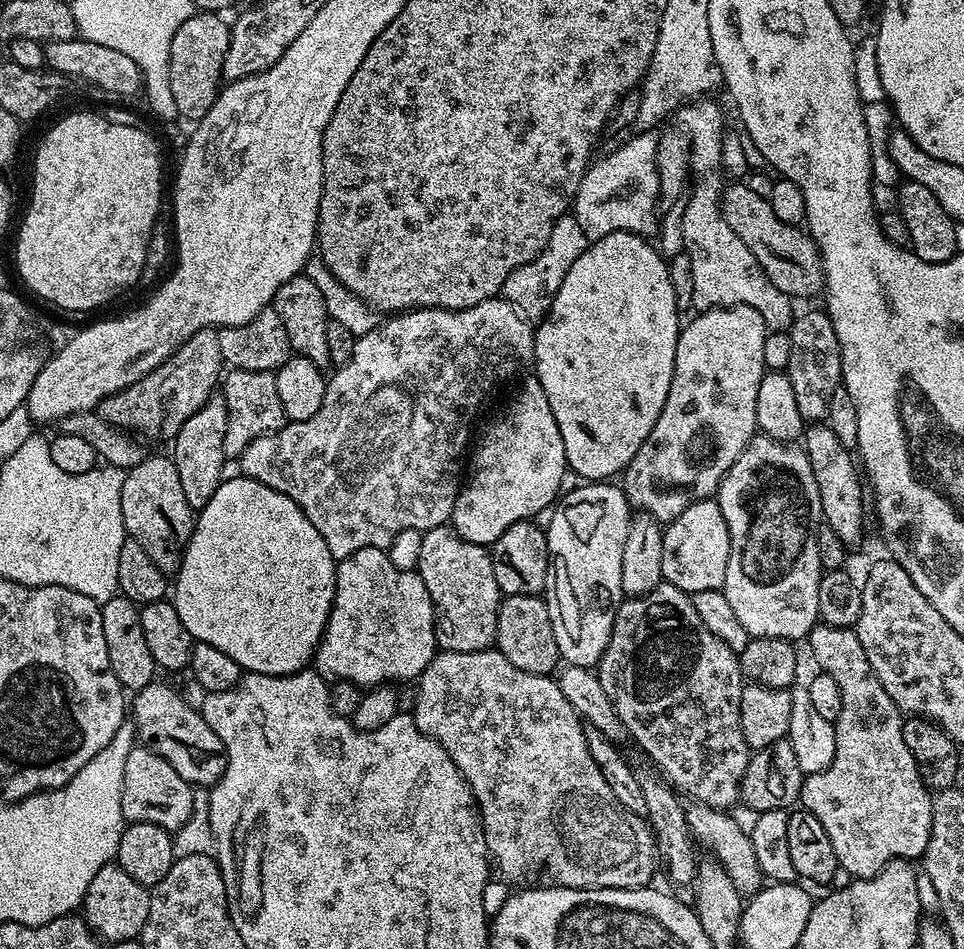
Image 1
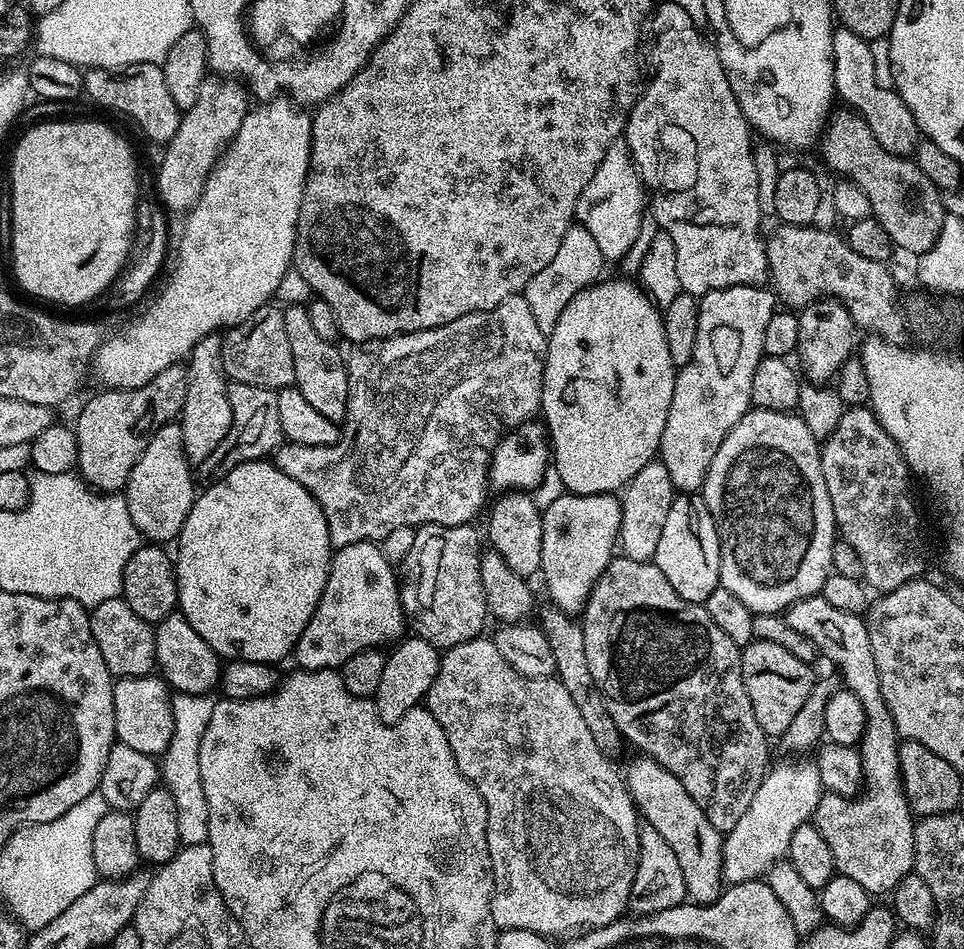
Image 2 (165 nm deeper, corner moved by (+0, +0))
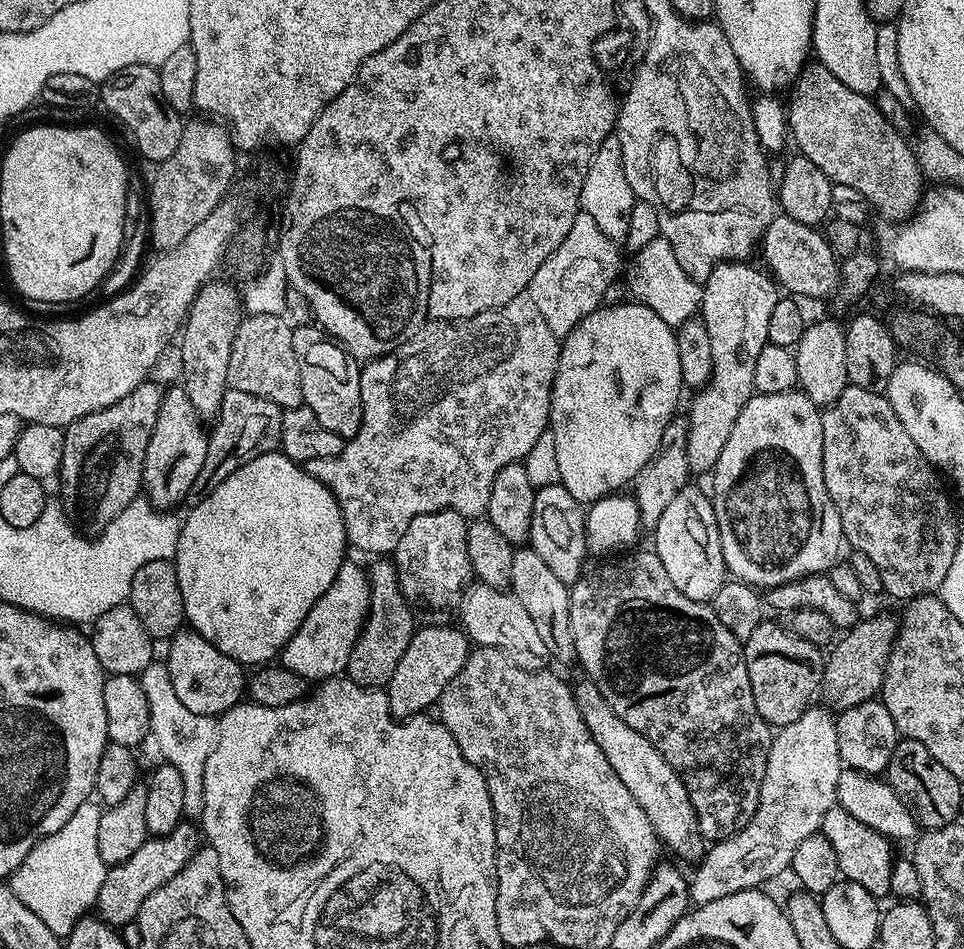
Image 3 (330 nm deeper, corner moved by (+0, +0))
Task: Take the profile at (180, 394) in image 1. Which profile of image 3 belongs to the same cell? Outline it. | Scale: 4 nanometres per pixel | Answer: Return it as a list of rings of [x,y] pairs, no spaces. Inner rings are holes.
[[[152,383],[139,384],[130,394],[126,394],[126,398],[114,402],[114,406],[86,414],[86,418],[75,420],[65,431],[62,466],[58,473],[60,492],[64,495],[62,507],[73,525],[89,538],[99,537],[106,526],[110,526],[110,522],[114,522],[114,518],[118,518],[118,514],[122,514],[122,510],[126,510],[126,506],[141,495],[146,450],[150,446],[150,434],[164,397],[162,388]]]

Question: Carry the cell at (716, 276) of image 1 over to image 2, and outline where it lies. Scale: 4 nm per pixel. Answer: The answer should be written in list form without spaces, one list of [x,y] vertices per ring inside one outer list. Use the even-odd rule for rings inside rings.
[[[671,2],[664,4],[657,3],[654,8],[654,20],[660,28],[664,28],[656,36],[656,73],[652,76],[652,81],[647,81],[646,87],[641,91],[640,98],[636,105],[632,107],[632,112],[628,116],[628,126],[626,129],[626,139],[628,149],[632,152],[632,161],[636,163],[636,172],[644,182],[645,189],[650,193],[650,214],[657,220],[657,226],[661,232],[668,232],[677,248],[677,274],[680,283],[680,291],[688,292],[691,296],[702,297],[707,292],[713,292],[719,288],[729,288],[730,286],[754,286],[759,288],[767,285],[770,280],[768,271],[768,249],[765,237],[760,237],[760,224],[762,215],[758,204],[758,175],[755,169],[755,154],[753,129],[749,128],[748,120],[744,117],[738,104],[738,98],[730,84],[730,78],[720,61],[720,53],[717,52],[715,43],[708,40],[699,32],[697,25],[686,14],[682,6],[674,6]]]

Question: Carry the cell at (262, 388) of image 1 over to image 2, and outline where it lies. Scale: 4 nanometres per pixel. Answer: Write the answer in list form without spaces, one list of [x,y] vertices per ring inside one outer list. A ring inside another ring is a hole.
[[[229,383],[228,397],[232,415],[230,430],[226,438],[214,446],[214,454],[210,454],[198,466],[198,480],[204,486],[223,480],[226,474],[230,474],[230,470],[246,462],[265,459],[275,453],[282,443],[282,422],[278,422],[278,398],[273,389]]]

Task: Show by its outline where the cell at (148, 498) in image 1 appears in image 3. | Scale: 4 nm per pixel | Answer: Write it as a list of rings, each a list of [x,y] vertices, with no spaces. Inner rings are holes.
[[[177,386],[164,392],[144,463],[143,487],[154,504],[172,506],[168,504],[176,504],[180,499],[183,501],[190,486],[194,486],[194,478],[198,478],[198,470],[202,470],[208,453],[209,433],[203,423],[205,421],[190,400],[187,388]]]

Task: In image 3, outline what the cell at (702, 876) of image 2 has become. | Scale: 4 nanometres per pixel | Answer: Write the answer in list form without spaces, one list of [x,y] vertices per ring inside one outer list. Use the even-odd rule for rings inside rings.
[[[580,678],[572,688],[572,697],[576,699],[578,714],[582,714],[582,722],[586,722],[590,730],[590,738],[598,742],[598,750],[606,754],[606,762],[614,766],[614,774],[622,778],[622,786],[626,786],[626,790],[634,794],[634,802],[638,802],[646,818],[650,818],[661,845],[684,860],[703,860],[706,841],[700,832],[694,806],[690,802],[686,786],[666,762],[666,758],[662,758],[662,754],[658,754],[656,747],[642,734],[638,734],[638,730],[626,726],[626,722],[622,722],[622,718],[614,714],[614,706],[610,706],[610,702],[602,698],[593,680]]]

